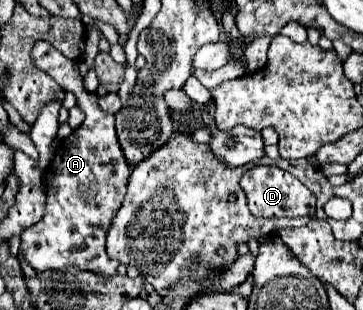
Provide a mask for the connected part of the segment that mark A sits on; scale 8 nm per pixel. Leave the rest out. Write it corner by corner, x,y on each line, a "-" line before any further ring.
49,43
35,45
33,61
39,69
49,73
61,89
75,93
77,105
85,111
85,121
57,145
57,151
43,173
47,181
45,217
35,227
21,233
19,253
23,253
25,263
29,263
35,271
77,265
101,275
115,275
119,263
107,257
105,237
117,207
121,207
127,179
131,175
115,135
115,117
99,109
97,95
85,91
77,61
67,59

